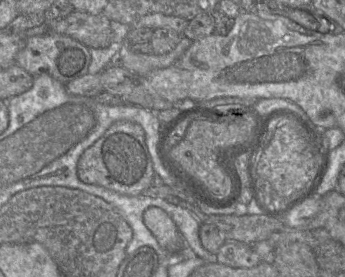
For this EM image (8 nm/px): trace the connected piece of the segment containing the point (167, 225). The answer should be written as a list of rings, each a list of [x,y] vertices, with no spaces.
[[[150,207],[143,214],[143,221],[159,245],[172,255],[193,254],[187,247],[172,218],[158,207]]]

